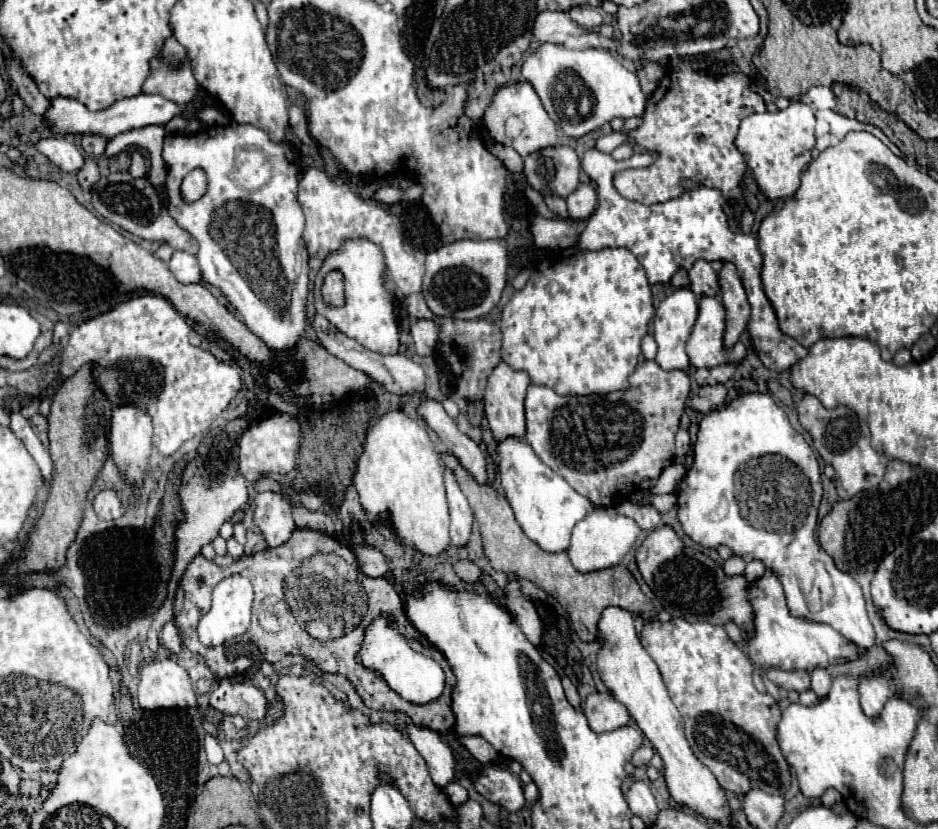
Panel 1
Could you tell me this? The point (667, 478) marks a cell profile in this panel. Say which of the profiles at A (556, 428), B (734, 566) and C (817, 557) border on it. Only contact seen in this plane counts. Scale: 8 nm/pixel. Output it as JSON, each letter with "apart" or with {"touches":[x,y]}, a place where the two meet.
{"A":{"touches":[662,470]},"B":"apart","C":{"touches":[681,479]}}

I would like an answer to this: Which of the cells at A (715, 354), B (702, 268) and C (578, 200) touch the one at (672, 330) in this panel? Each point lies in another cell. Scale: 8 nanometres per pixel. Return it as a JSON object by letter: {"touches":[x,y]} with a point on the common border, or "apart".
{"A":{"touches":[690,333]},"B":{"touches":[693,291]},"C":"apart"}

